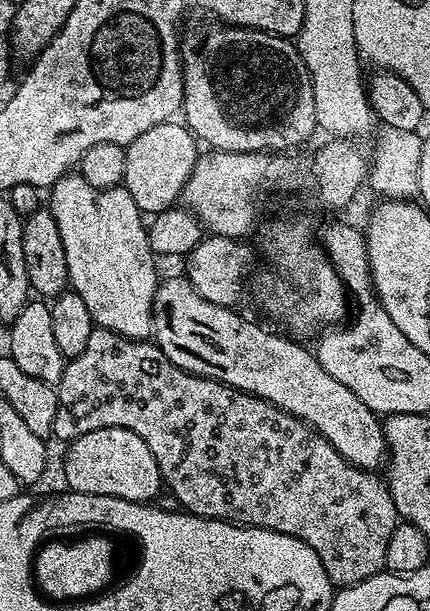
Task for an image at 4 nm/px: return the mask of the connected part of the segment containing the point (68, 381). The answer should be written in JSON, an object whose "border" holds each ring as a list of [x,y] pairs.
{"border":[[[92,327],[89,334],[89,346],[81,350],[79,356],[70,357],[64,363],[63,373],[57,385],[59,401],[57,402],[57,416],[53,418],[51,431],[54,439],[70,442],[81,438],[81,434],[89,434],[93,430],[102,428],[124,428],[133,430],[149,450],[153,450],[153,458],[157,458],[159,473],[163,476],[166,491],[171,491],[179,499],[178,507],[189,511],[194,516],[208,516],[211,520],[230,520],[233,524],[242,524],[253,528],[268,528],[281,534],[289,534],[293,538],[301,538],[313,550],[317,550],[317,558],[321,558],[321,566],[325,566],[325,574],[329,574],[332,585],[339,588],[348,588],[350,584],[361,582],[365,578],[375,576],[385,568],[385,550],[389,546],[389,534],[393,534],[396,524],[400,523],[401,517],[395,508],[395,503],[391,497],[391,491],[387,488],[386,479],[382,475],[366,468],[358,468],[349,463],[320,432],[310,428],[304,420],[298,420],[290,412],[281,410],[276,404],[270,404],[267,400],[262,400],[260,396],[250,396],[247,392],[242,392],[236,388],[230,388],[228,384],[221,383],[220,380],[210,380],[208,376],[195,376],[191,372],[186,372],[184,368],[178,368],[169,358],[159,349],[159,345],[154,342],[144,342],[141,340],[130,340],[113,330]]]}

